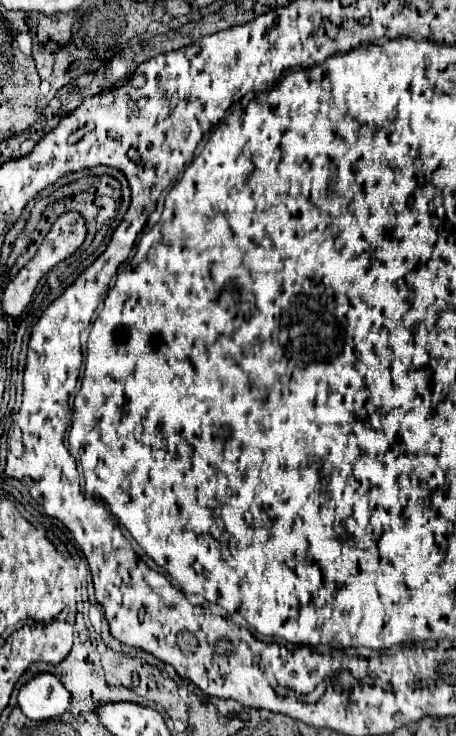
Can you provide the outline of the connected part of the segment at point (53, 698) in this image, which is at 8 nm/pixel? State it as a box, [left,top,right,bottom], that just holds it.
[18,672,74,720]

